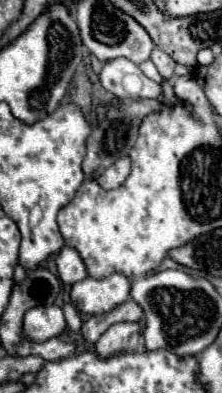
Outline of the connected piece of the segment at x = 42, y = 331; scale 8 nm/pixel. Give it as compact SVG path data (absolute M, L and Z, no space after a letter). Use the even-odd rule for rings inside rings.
M55 304L51 306L37 306L31 308L25 314L25 324L23 324L23 332L29 336L29 340L49 340L57 334L61 334L65 330L65 316L63 310Z

